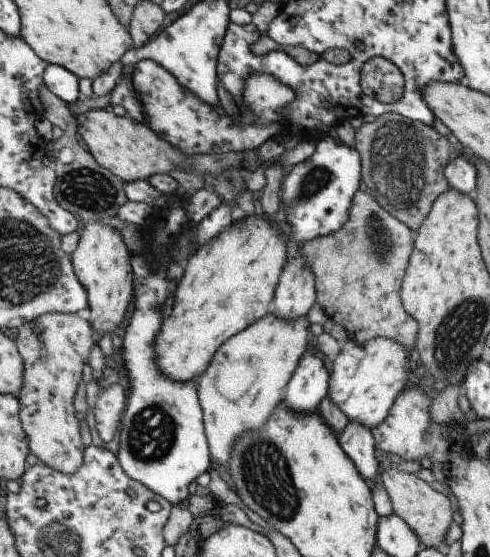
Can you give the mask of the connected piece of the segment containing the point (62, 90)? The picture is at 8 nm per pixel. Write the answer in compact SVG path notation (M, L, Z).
M48 64L43 84L68 104L80 98L79 77L61 65Z

